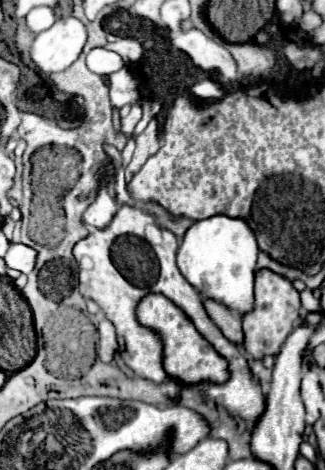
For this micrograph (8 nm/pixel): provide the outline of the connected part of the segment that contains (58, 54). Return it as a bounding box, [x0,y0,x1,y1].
[30,18,86,72]

